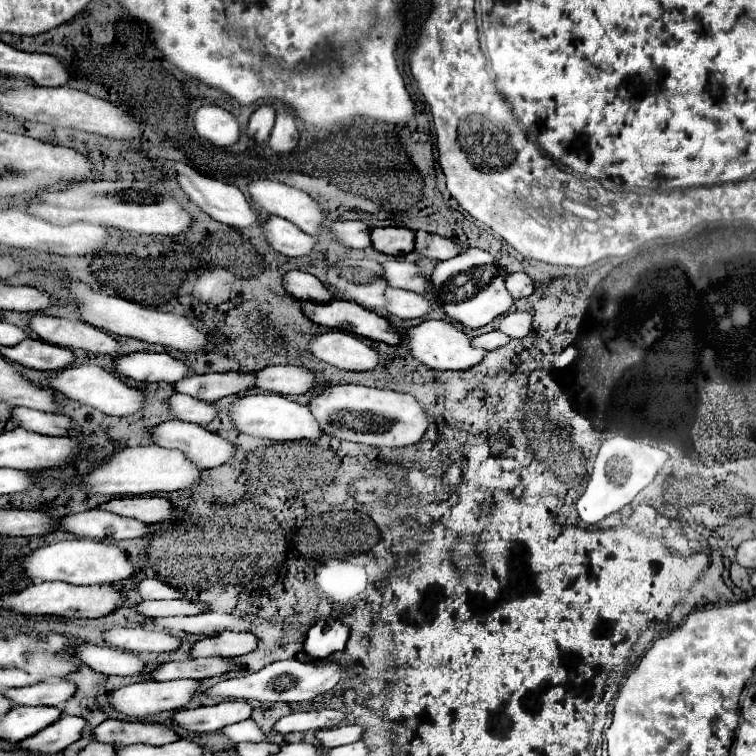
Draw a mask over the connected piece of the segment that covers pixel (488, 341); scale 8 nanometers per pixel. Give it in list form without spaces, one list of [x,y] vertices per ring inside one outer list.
[[[491,331],[491,333],[485,333],[485,335],[479,335],[479,337],[475,337],[473,339],[479,347],[487,347],[487,351],[493,351],[493,349],[497,349],[497,347],[503,347],[503,345],[507,345],[511,339],[509,339],[509,335],[503,335],[503,331]]]

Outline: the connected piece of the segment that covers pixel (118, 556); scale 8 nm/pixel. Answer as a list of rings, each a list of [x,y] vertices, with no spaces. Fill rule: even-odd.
[[[67,539],[67,541],[57,541],[47,547],[41,547],[23,559],[23,569],[25,569],[25,577],[29,577],[35,583],[47,581],[43,577],[65,577],[59,581],[71,585],[117,583],[129,579],[135,573],[135,565],[127,559],[125,551],[121,551],[115,543],[105,543],[97,539]]]

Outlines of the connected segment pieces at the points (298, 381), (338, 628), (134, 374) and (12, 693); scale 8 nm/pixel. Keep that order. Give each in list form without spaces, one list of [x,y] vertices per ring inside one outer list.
[[[279,365],[257,371],[257,387],[279,395],[305,395],[317,389],[317,377],[307,367]]]
[[[341,617],[319,619],[307,633],[305,653],[311,659],[325,659],[335,651],[343,651],[349,637],[349,627]]]
[[[141,351],[125,357],[115,357],[113,367],[135,381],[147,381],[147,383],[165,381],[175,385],[179,379],[185,379],[187,375],[191,375],[191,369],[183,361],[173,359],[167,353]]]
[[[55,679],[55,681],[43,681],[29,687],[19,689],[7,689],[3,695],[17,705],[22,706],[53,706],[61,707],[71,695],[75,695],[77,687],[75,683],[67,679]]]

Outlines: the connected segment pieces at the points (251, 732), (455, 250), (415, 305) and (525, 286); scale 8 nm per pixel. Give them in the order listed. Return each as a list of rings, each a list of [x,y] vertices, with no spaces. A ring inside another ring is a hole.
[[[245,719],[239,723],[233,723],[225,729],[221,729],[233,743],[241,743],[241,741],[267,741],[267,735],[259,729],[259,725],[253,719]]]
[[[417,231],[415,233],[415,251],[423,257],[429,259],[437,259],[437,261],[445,261],[451,259],[455,255],[461,255],[461,251],[467,251],[467,247],[453,243],[447,237],[439,237],[439,235],[431,235],[425,231]]]
[[[387,289],[387,311],[399,319],[417,319],[425,317],[431,311],[431,303],[425,295],[407,291],[407,289]]]
[[[511,273],[505,281],[505,287],[515,299],[529,297],[535,291],[535,283],[527,273]]]

